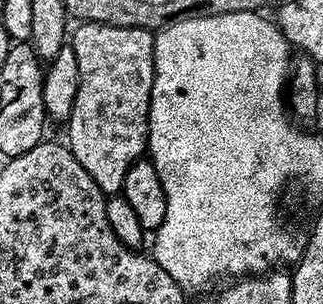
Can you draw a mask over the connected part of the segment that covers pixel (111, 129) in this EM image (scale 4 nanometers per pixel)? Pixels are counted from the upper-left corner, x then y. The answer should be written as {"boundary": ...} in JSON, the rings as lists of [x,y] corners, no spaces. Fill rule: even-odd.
{"boundary":[[[80,23],[71,30],[70,44],[74,55],[78,55],[80,82],[74,111],[70,111],[66,122],[66,144],[74,159],[86,167],[86,175],[98,183],[100,190],[105,195],[116,195],[123,190],[126,171],[145,156],[148,147],[148,112],[154,83],[154,37],[147,29]]]}

